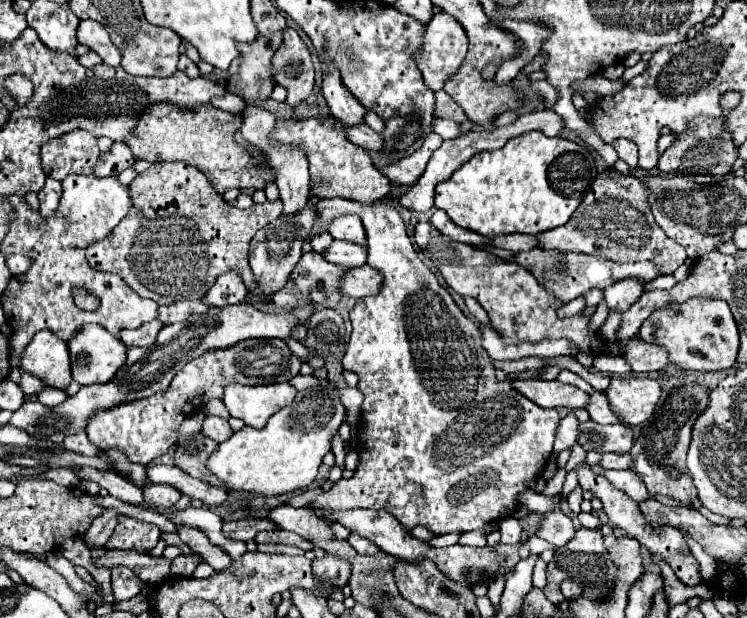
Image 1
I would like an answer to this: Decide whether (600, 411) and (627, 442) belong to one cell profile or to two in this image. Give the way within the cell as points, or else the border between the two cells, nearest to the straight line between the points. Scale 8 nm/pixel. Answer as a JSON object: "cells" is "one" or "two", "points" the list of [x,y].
{"cells":"two","points":[[590,419],[592,419],[594,422],[597,422],[598,424],[603,425],[612,425],[622,422]]}

